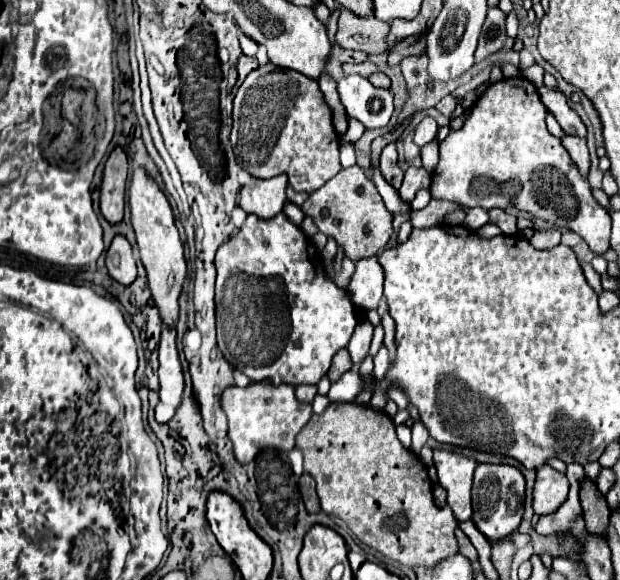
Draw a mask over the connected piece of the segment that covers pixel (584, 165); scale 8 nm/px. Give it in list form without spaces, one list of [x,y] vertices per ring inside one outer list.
[[[563,134],[561,144],[569,150],[569,154],[571,154],[573,162],[577,164],[579,172],[583,176],[589,176],[589,150],[587,150],[585,140],[577,138],[577,136],[571,136],[571,134]]]

